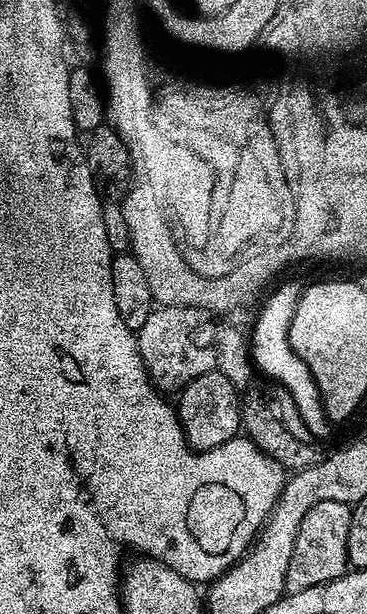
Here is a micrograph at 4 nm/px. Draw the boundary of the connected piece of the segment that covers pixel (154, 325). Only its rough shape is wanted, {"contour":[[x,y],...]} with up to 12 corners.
{"contour":[[151,310],[137,328],[140,357],[159,392],[181,392],[215,370],[194,340],[204,313]]}

